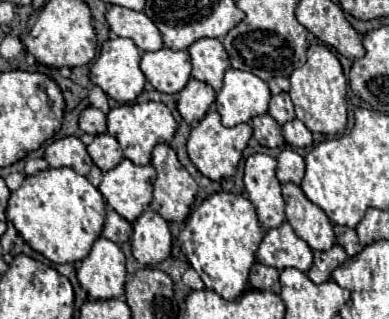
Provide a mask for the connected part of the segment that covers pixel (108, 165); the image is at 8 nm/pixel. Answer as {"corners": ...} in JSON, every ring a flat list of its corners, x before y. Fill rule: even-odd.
{"corners":[[101,133,97,135,89,145,87,145,87,151,93,159,93,163,105,173,109,169,113,169,117,163,121,163,123,159,123,151,121,151,121,145,117,143,115,137,111,137,109,133]]}

